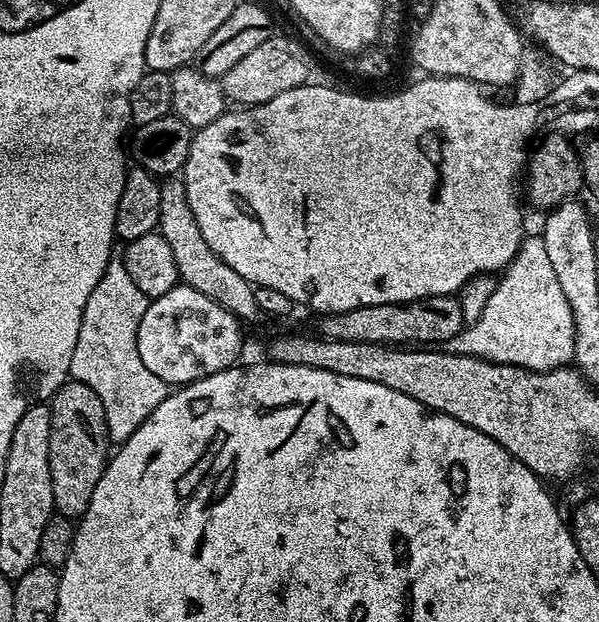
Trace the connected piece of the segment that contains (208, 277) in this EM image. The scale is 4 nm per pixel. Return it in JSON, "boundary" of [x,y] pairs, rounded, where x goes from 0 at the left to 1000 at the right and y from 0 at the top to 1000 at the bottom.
{"boundary":[[[302,280],[279,281],[267,291],[267,297],[267,355],[260,368],[285,395],[299,450],[309,460],[329,465],[374,490],[401,516],[412,521],[439,518],[441,508],[427,486],[424,458],[402,445],[394,432],[369,420],[341,386],[319,331],[314,330],[311,289]]]}

